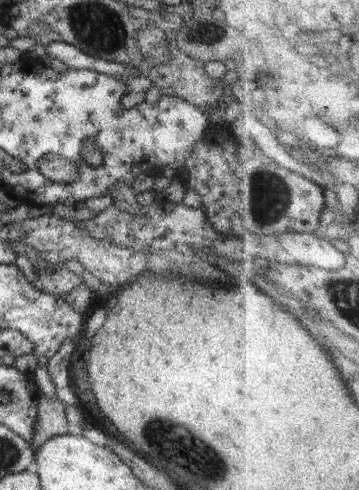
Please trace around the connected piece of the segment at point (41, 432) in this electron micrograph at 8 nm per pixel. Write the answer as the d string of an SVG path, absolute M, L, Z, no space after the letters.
M45 395L40 397L31 441L35 448L52 437L69 434L64 408L64 404L52 398L46 398Z

